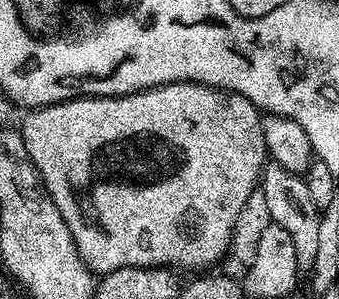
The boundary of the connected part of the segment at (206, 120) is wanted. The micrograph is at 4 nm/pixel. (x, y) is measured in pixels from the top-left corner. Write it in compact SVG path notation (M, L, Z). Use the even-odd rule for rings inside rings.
M166 83L160 87L150 87L148 91L135 91L131 95L88 95L82 99L67 99L64 103L54 103L48 107L37 107L24 115L27 116L23 119L21 130L25 149L43 179L49 197L53 197L57 209L61 209L61 217L65 217L65 225L69 225L69 233L73 233L73 241L81 257L95 273L126 267L188 267L195 271L191 273L214 268L211 266L228 254L237 215L249 195L258 188L263 165L269 159L259 108L254 107L245 97L231 91L220 91L217 87L207 87L204 83Z

